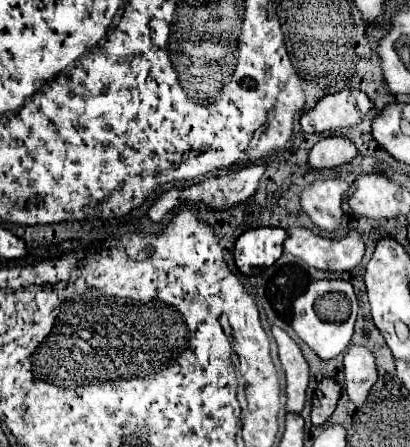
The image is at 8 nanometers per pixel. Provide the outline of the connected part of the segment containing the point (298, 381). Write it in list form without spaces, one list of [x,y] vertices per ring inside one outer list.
[[[272,326],[274,340],[278,344],[278,356],[280,364],[286,374],[286,412],[300,414],[304,402],[306,402],[306,386],[308,386],[308,364],[298,348],[298,344],[278,326]]]

